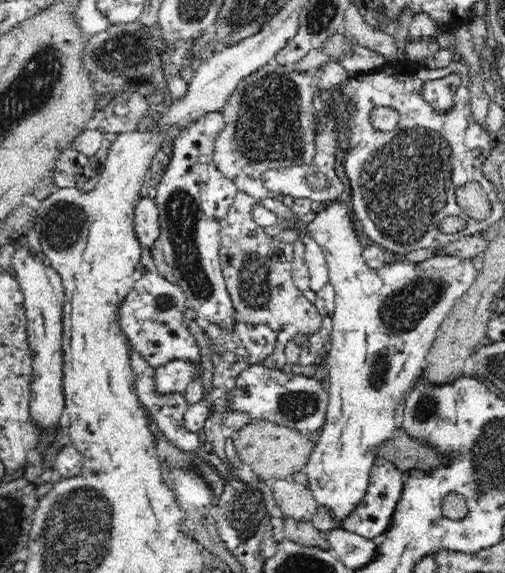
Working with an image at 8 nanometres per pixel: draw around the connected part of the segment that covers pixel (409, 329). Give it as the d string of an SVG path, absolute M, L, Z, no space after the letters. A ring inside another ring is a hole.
M336 200L325 211L318 213L309 225L301 228L310 231L323 248L329 283L335 288L333 331L326 351L330 380L325 382L325 388L329 403L325 423L319 431L322 436L304 468L309 480L308 488L315 502L319 508L326 509L330 520L329 531L346 528L345 520L366 496L370 475L376 465L372 455L374 446L383 439L394 436L394 432L399 429L394 419L394 410L402 404L403 395L421 377L442 321L452 310L454 302L470 288L478 273L472 265L472 259L440 255L414 262L406 253L390 256L388 263L380 269L370 268L364 262L363 248L349 217L347 207Z

